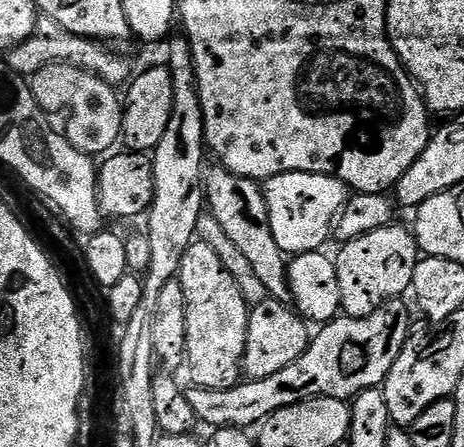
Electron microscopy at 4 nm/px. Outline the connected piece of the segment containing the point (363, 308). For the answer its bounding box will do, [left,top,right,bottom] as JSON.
[333,224,421,318]

